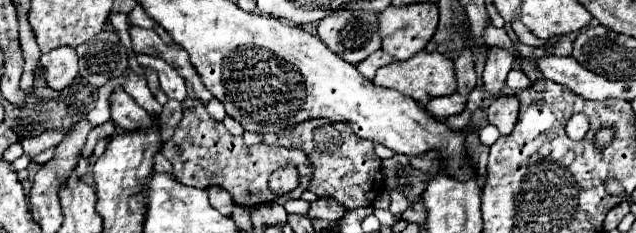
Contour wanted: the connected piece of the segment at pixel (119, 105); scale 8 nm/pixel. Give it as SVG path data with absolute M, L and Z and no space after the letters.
M115 87L111 99L111 119L115 125L119 125L125 131L141 131L141 129L149 129L153 123L153 117L139 107L133 97L129 97L123 87Z

